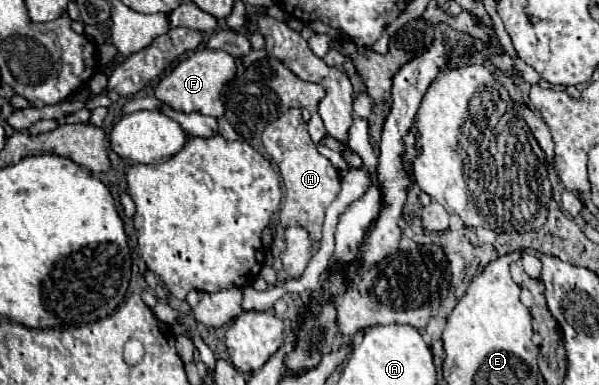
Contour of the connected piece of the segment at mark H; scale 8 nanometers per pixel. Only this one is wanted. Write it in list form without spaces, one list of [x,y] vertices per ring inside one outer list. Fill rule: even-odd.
[[[291,108],[283,116],[279,116],[275,122],[267,124],[267,128],[261,134],[263,146],[271,160],[279,166],[279,174],[285,184],[285,200],[281,206],[279,220],[287,226],[301,226],[309,232],[313,244],[321,240],[321,226],[323,216],[329,204],[337,198],[341,190],[341,176],[339,170],[333,168],[333,164],[321,156],[315,148],[315,144],[309,138],[307,122],[301,118],[301,110]]]

